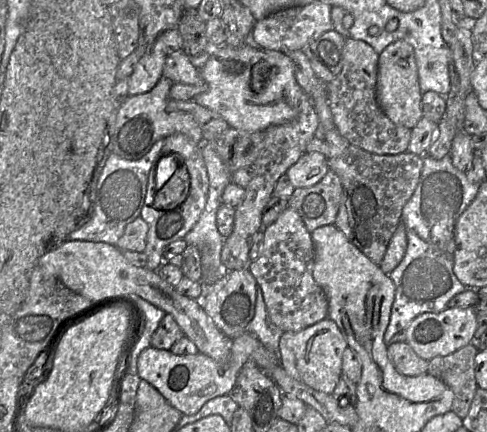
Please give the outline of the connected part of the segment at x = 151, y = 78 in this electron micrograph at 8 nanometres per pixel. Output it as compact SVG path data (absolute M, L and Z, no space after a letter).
M155 41L139 60L129 77L128 96L144 94L152 90L164 76L166 55Z

